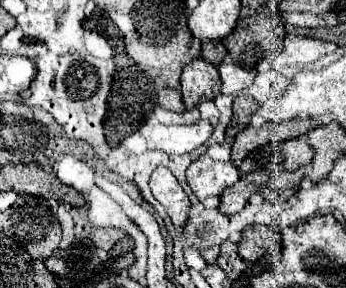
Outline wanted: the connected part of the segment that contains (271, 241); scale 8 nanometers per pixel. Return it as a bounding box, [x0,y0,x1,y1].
[239,226,281,262]

